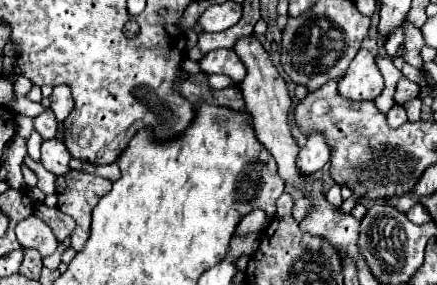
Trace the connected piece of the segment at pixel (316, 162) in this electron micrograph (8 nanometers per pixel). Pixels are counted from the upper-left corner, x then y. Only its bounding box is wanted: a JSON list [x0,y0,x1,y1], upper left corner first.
[297,133,331,175]

